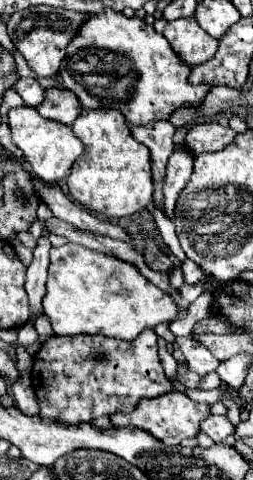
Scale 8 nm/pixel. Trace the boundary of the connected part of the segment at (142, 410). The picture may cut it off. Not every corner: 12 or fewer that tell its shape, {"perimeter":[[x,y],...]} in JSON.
{"perimeter":[[181,392],[111,414],[113,428],[139,428],[177,446],[209,414]]}

